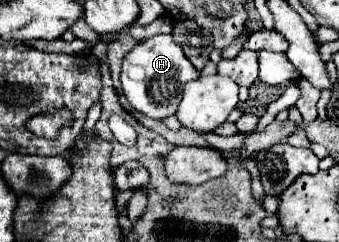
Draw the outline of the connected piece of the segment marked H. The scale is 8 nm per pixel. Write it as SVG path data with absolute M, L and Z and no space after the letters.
M155 35L149 39L141 39L123 59L121 69L121 85L123 95L127 97L129 105L151 117L151 119L165 119L175 115L177 105L181 101L183 85L197 79L199 73L193 63L185 57L181 45L173 39L173 35Z

